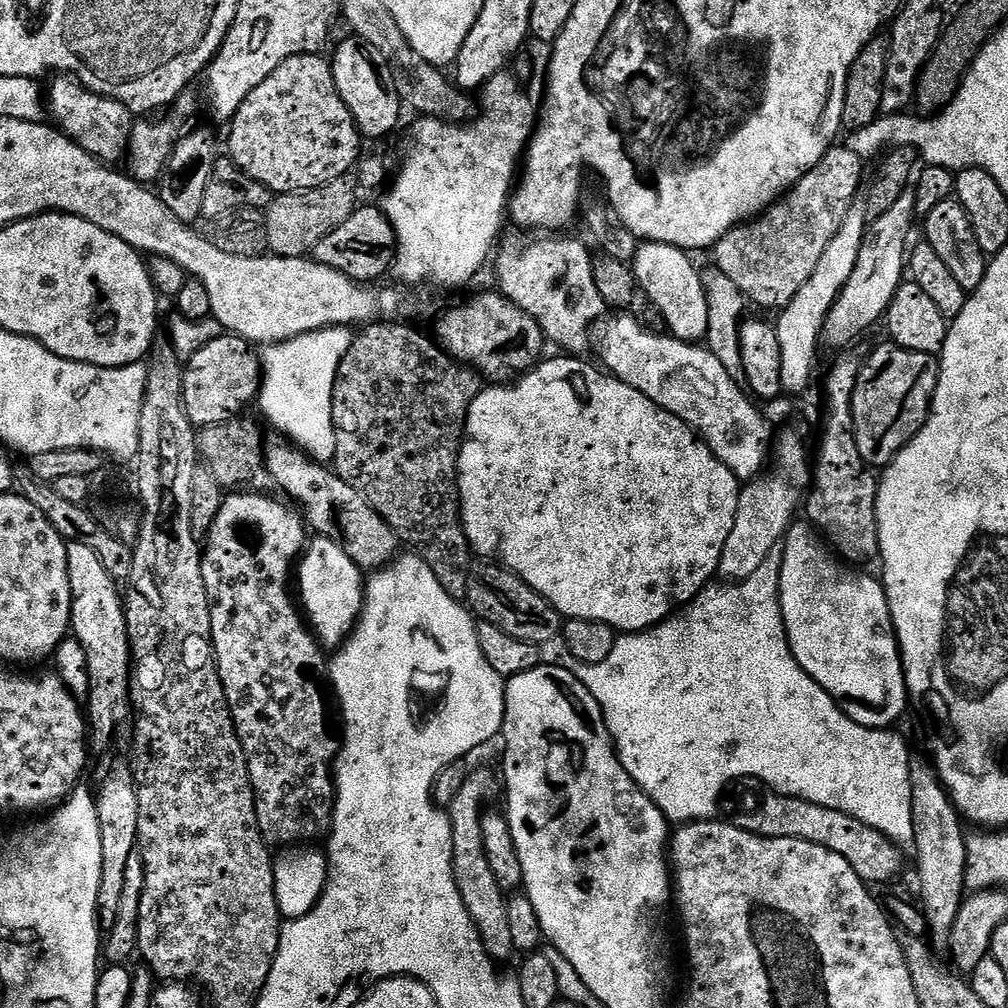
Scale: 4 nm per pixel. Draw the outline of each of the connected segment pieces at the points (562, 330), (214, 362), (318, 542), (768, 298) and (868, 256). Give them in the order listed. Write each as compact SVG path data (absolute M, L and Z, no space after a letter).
M548 234L545 240L532 240L524 245L520 240L512 240L504 249L499 249L496 260L496 280L500 295L514 302L530 318L538 322L538 326L544 331L545 337L552 340L568 354L584 354L590 348L590 329L596 321L605 315L606 305L602 294L598 294L598 286L594 286L594 270L592 262L593 253L588 253L588 248L580 240L567 240L564 234Z
M221 334L202 346L184 364L184 405L190 422L200 430L239 417L248 403L259 397L262 360L241 336Z
M316 536L305 547L298 561L298 604L315 637L325 649L335 650L352 635L356 617L364 609L365 573L330 538Z
M846 146L829 148L827 154L818 162L818 166L811 168L771 208L743 224L736 225L714 245L715 267L720 268L751 303L753 300L764 308L783 310L792 301L794 294L798 294L798 290L806 286L810 274L814 274L814 268L821 261L822 254L826 254L826 246L830 246L842 222L848 217L849 210L857 203L856 191L859 190L860 183L862 188L866 180L864 168L865 161L860 160L858 154L854 154L854 150Z
M909 190L894 202L894 206L890 206L890 210L886 210L886 214L869 223L862 250L858 250L854 274L850 274L850 282L846 282L824 323L822 344L825 349L846 347L851 340L858 339L863 332L870 331L879 320L881 323L887 317L894 294L906 280L906 261L910 251L908 235L916 219L916 193Z

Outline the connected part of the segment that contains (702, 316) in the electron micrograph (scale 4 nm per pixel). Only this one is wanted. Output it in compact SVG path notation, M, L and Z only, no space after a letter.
M644 242L636 249L636 258L630 267L636 273L642 290L648 296L648 303L660 311L668 323L667 331L678 340L700 342L705 339L708 328L708 304L700 281L701 269L692 265L687 251L669 244Z

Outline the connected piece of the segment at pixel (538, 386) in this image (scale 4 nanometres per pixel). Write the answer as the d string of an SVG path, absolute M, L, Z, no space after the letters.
M560 354L557 360L547 360L545 359L537 364L531 372L523 373L511 386L485 387L478 394L478 398L472 400L472 405L468 411L468 425L464 427L466 439L460 445L460 467L458 469L460 522L464 525L464 533L468 535L468 542L472 546L473 553L480 555L481 552L484 558L492 558L495 557L492 555L497 552L501 556L499 559L502 561L503 567L507 568L509 572L514 572L516 575L521 576L538 595L552 603L553 608L560 613L561 617L568 620L602 622L606 626L615 628L617 633L620 634L645 632L648 628L654 628L657 624L667 620L681 606L689 604L717 575L720 559L722 558L722 546L726 546L726 538L730 538L730 530L734 530L734 518L738 514L738 498L740 497L740 489L742 487L741 481L736 479L736 475L708 449L708 445L687 424L683 424L674 414L662 410L662 406L650 402L650 398L646 398L646 394L634 390L634 386L626 386L626 382L617 380L615 376L601 370L595 363L593 363L594 365L587 364L584 358L573 358L568 354Z

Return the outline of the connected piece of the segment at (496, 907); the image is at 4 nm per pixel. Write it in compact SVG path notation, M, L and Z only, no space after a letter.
M488 768L473 769L469 771L466 782L462 784L462 791L458 798L454 798L452 804L447 805L446 811L448 817L452 820L452 841L454 850L452 851L452 872L456 875L456 885L462 894L462 902L466 902L466 910L486 946L486 950L492 956L493 960L503 962L514 956L516 948L510 934L510 921L507 918L508 900L506 899L505 889L498 886L498 878L494 878L494 870L490 870L490 862L486 862L486 854L482 846L482 830L480 829L480 817L486 811L484 803L492 800L496 796L496 791L501 791L501 783L493 772Z

